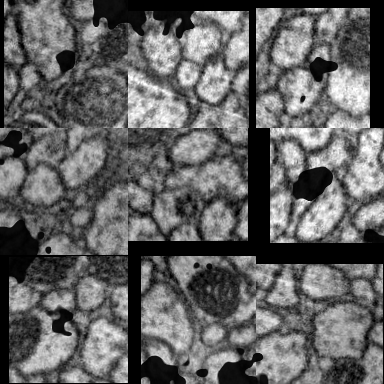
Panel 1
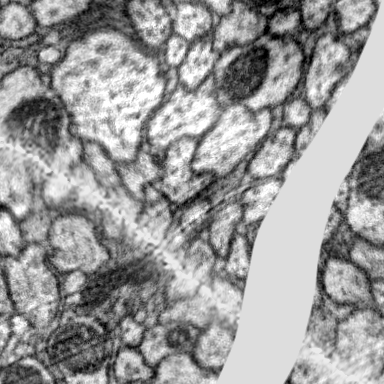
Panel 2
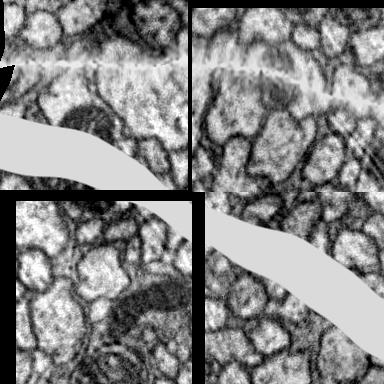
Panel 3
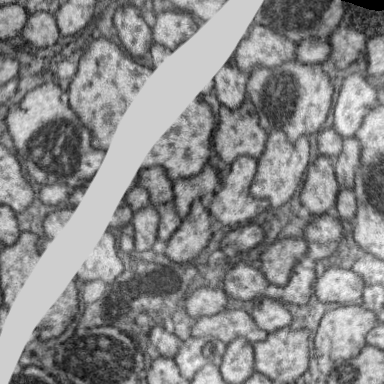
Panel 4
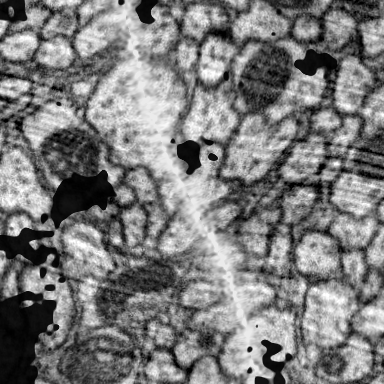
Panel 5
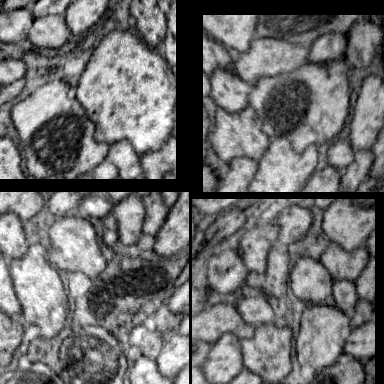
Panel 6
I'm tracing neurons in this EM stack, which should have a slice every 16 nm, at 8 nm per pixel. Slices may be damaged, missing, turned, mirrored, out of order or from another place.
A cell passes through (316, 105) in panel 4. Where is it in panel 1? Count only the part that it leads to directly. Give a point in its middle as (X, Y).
(36, 341)

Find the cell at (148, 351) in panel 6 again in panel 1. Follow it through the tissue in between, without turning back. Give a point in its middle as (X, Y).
(140, 201)

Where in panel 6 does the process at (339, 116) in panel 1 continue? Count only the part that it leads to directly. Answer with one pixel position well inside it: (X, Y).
(343, 265)

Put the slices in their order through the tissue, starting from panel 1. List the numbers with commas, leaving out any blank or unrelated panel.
1, 2, 3, 4, 5, 6

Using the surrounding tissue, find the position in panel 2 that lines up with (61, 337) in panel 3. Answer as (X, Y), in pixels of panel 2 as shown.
(37, 303)

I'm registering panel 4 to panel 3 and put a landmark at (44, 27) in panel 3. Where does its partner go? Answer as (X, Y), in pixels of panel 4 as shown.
(42, 28)

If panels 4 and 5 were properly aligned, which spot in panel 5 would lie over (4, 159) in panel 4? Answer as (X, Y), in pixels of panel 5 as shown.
(20, 161)

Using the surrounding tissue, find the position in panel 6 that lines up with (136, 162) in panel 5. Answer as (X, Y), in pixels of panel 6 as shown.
(119, 134)

